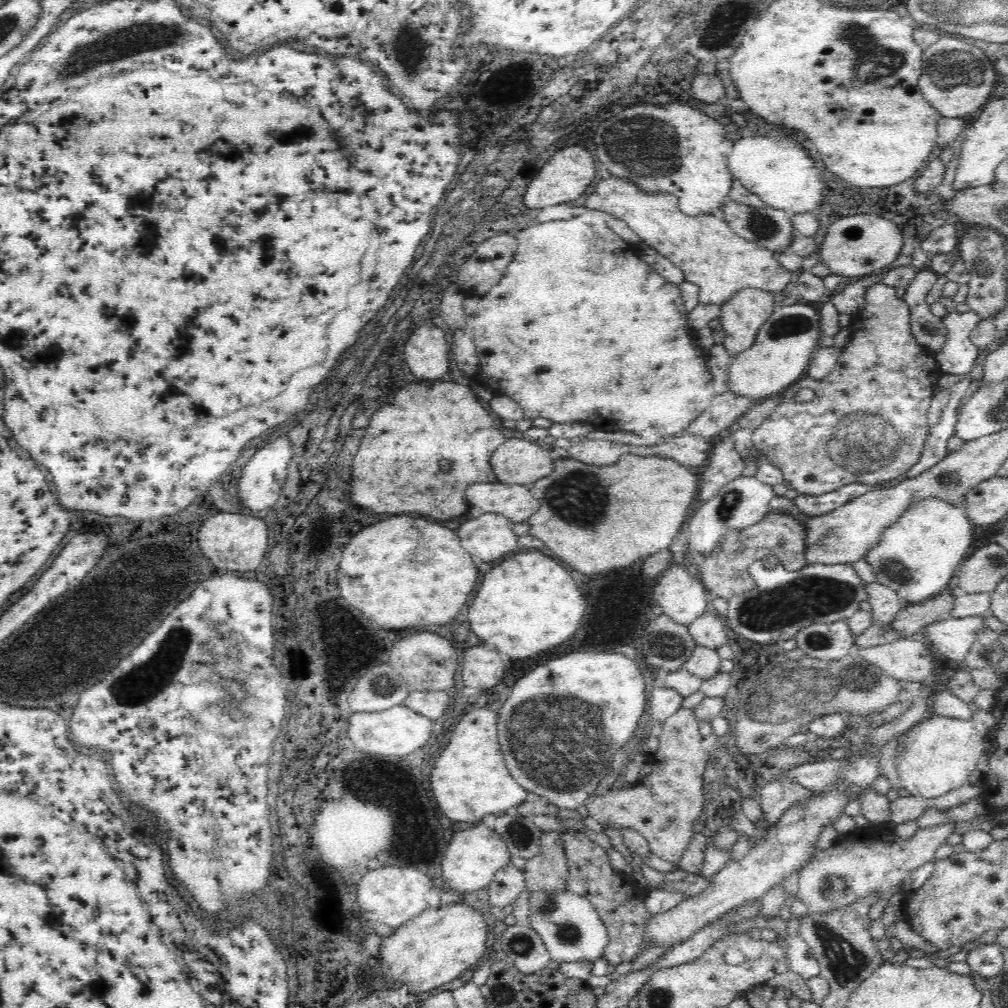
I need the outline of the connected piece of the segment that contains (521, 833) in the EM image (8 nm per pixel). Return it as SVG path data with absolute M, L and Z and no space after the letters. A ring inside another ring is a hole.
M497 814L494 829L506 841L512 857L526 860L538 857L543 831L536 826L532 816Z

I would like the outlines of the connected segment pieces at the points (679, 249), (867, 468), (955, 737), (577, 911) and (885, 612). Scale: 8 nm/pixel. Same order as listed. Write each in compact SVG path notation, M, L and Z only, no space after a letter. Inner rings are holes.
M610 176L596 185L586 206L620 218L648 246L681 268L685 280L699 286L701 304L722 307L730 302L735 292L748 287L758 287L770 293L780 292L788 286L794 274L781 267L774 252L733 232L719 214L688 216L680 210L678 198L667 192L642 192L634 182Z
M874 283L867 288L866 304L855 315L850 324L849 342L841 349L834 370L824 378L824 380L814 380L808 376L797 380L792 386L786 387L782 392L774 397L780 399L780 404L772 410L770 416L753 430L753 446L759 450L766 459L772 462L772 465L778 467L784 474L783 484L787 489L796 489L799 494L810 494L811 496L820 496L820 494L828 494L834 492L838 488L842 488L848 483L871 484L872 486L878 483L886 483L894 478L898 478L902 474L906 474L914 464L918 464L924 443L926 442L929 427L928 427L928 408L935 394L935 388L938 385L940 377L944 374L941 368L937 365L934 353L922 346L911 333L911 318L909 306L900 298L896 297L894 287L882 283ZM810 388L814 390L815 396L808 402L794 401L794 394Z
M933 715L914 725L902 736L897 755L897 771L902 786L911 796L938 798L968 782L978 759L985 754L985 738L980 736L972 718L962 720Z
M570 889L534 891L529 896L529 908L528 924L541 936L553 961L562 963L584 960L593 963L603 956L610 943L606 925L594 904Z
M879 582L865 583L868 602L872 606L872 619L889 624L898 612L907 607L907 602L900 599L895 590Z

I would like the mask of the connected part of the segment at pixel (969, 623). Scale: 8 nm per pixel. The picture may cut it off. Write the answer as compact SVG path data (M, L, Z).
M950 617L948 620L933 622L925 626L913 638L921 639L935 652L964 665L966 654L970 652L977 632L986 627L984 617Z

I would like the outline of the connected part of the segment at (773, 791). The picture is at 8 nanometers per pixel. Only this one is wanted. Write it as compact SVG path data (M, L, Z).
M789 778L767 782L759 792L758 806L763 814L763 821L755 824L756 828L769 829L791 806L797 805L815 795L814 791L804 788Z

